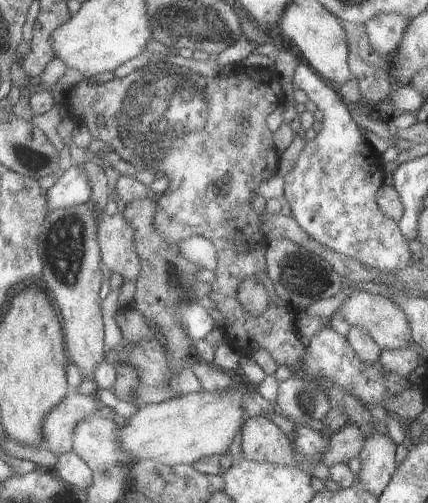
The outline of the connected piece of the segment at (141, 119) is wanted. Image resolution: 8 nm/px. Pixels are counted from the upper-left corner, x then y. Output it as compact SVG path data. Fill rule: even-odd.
M163 63L149 64L131 72L123 78L113 78L111 81L99 84L88 81L79 83L81 87L71 95L70 111L73 121L84 124L92 139L106 142L114 152L114 158L121 158L138 168L138 170L153 170L156 177L167 176L170 180L168 188L159 197L155 226L168 242L181 242L190 236L202 236L210 240L216 249L215 279L208 283L212 289L207 296L216 303L215 309L221 312L225 319L223 332L232 349L239 355L249 355L258 348L264 348L271 354L277 367L287 365L291 376L305 378L300 358L304 355L296 320L296 310L289 306L274 291L273 283L266 273L264 252L267 240L259 231L255 215L249 207L258 186L276 175L278 171L279 154L272 143L271 131L265 124L266 117L279 105L283 104L284 93L279 85L280 76L272 69L243 69L239 75L216 76L204 79L186 68L179 68ZM97 117L104 117L105 126L97 123ZM245 118L244 127L239 130L236 121ZM229 178L229 183L223 179ZM212 191L214 199L209 197ZM241 233L245 240L247 251L235 251L235 237ZM253 277L263 285L267 293L268 305L260 316L250 315L239 304L237 291L239 285L247 278Z

